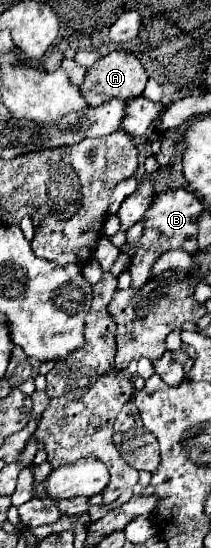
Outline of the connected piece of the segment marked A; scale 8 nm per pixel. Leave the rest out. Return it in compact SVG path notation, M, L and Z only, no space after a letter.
M113 51L87 69L79 91L91 107L99 107L109 99L135 99L145 83L147 73L139 59L129 51Z

